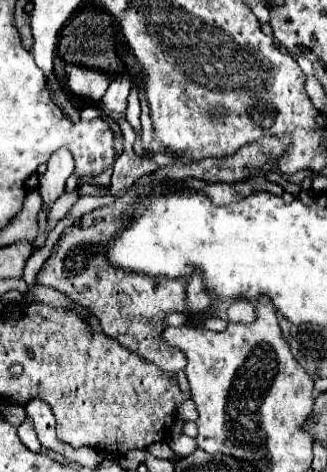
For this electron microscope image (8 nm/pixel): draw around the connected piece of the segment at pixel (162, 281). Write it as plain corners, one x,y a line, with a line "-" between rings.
102,222
90,228
66,228
60,240
54,244
50,258
44,262
36,276
36,284
52,286
66,294
78,306
90,310
102,324
104,334
118,340
120,346
128,348
140,358
156,364
166,374
176,374
185,368
186,358
176,350
168,350
162,346
160,334
164,330
164,314
184,312
186,310
186,282
184,280
168,280
168,278
152,278
144,274
124,272
120,268
114,270
104,258
104,246
112,234
120,230
122,222

